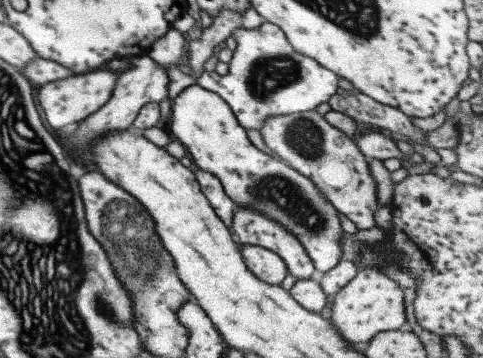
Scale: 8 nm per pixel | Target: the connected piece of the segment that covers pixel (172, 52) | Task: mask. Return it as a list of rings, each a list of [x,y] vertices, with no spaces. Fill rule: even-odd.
[[[171,28],[163,37],[154,41],[149,48],[147,55],[153,58],[157,64],[172,64],[178,67],[182,62],[182,52],[188,43],[188,38],[183,32]]]

